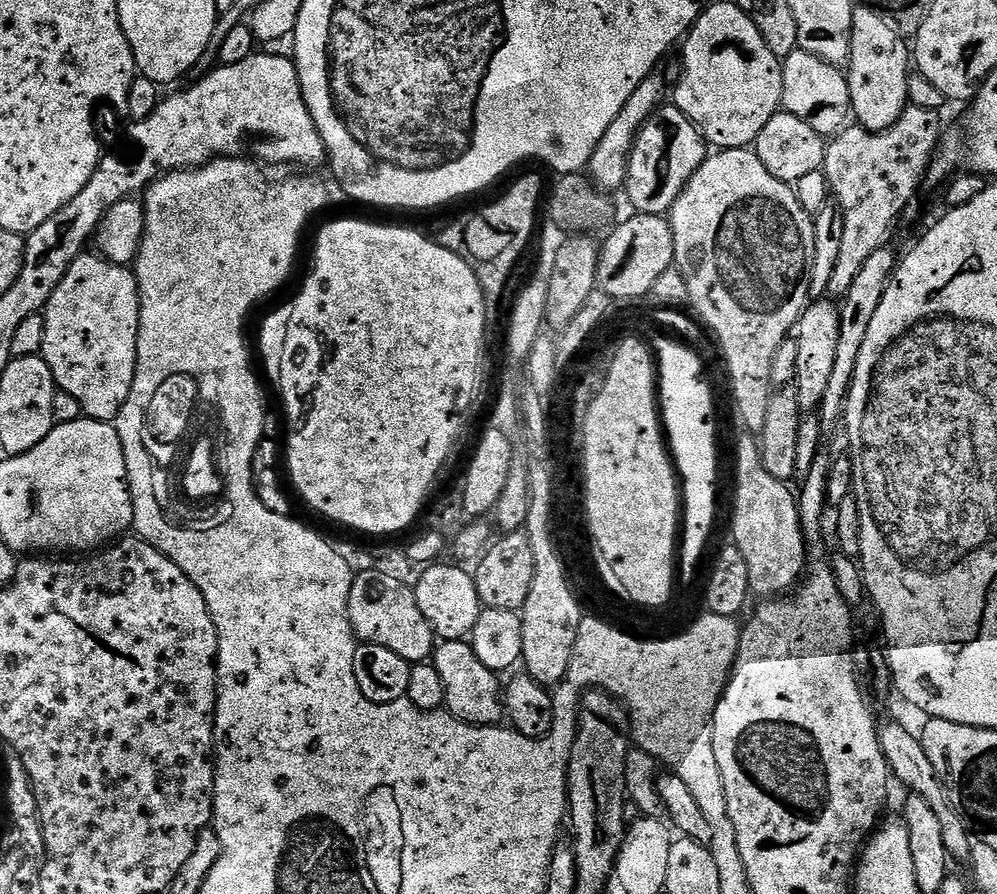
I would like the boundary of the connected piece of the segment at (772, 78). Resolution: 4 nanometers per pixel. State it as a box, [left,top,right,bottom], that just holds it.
[674,2,784,149]

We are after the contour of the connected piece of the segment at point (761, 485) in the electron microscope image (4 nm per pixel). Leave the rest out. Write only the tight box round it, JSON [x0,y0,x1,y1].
[730,439,806,598]

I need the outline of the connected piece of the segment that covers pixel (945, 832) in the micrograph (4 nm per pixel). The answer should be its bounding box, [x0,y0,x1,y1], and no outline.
[878,723,973,861]

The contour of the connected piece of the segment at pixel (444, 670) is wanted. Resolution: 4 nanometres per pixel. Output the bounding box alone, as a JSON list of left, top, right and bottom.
[430,640,505,728]

